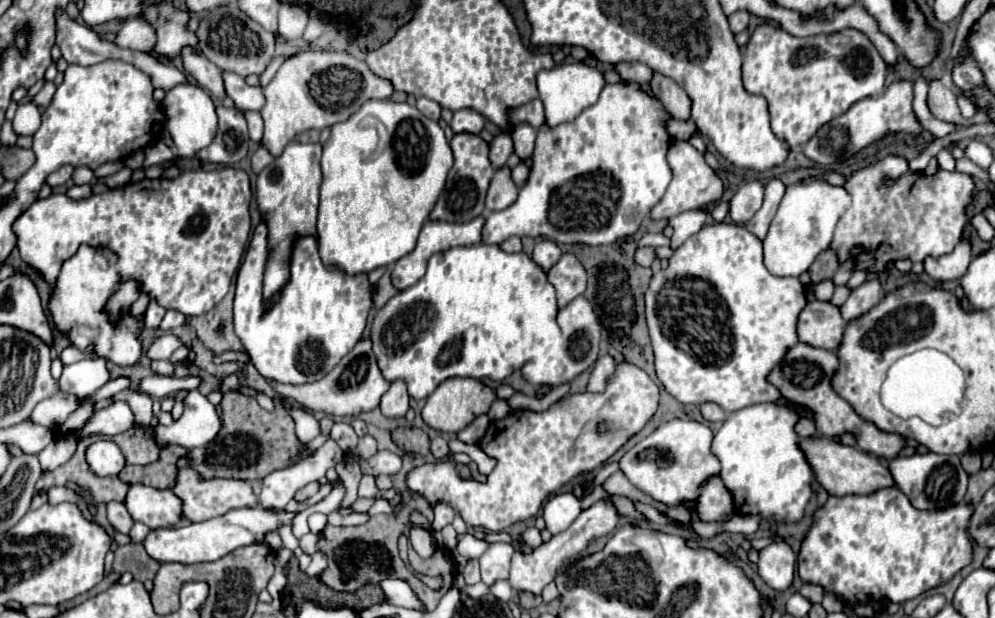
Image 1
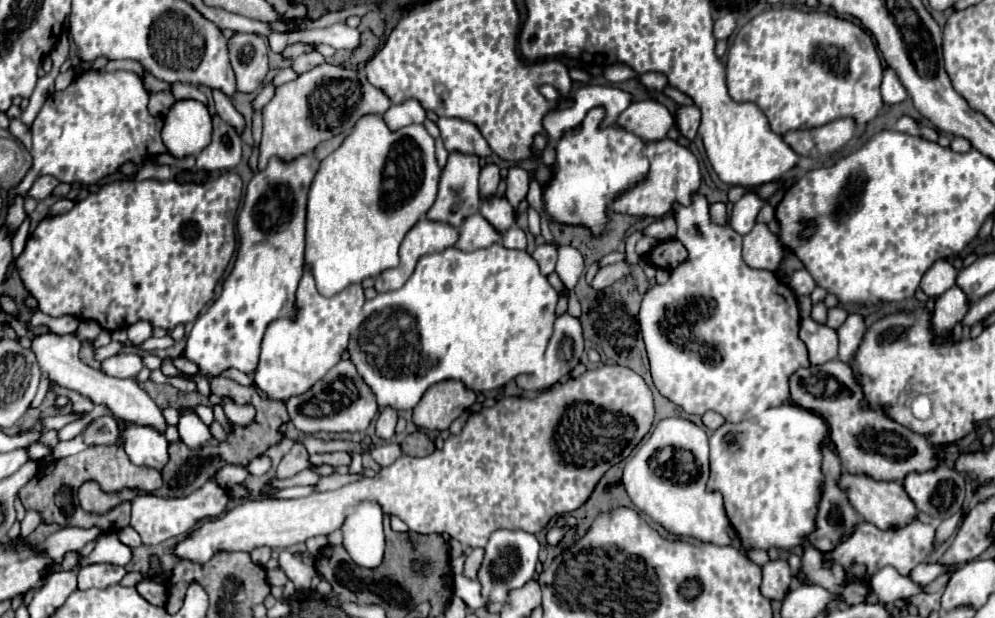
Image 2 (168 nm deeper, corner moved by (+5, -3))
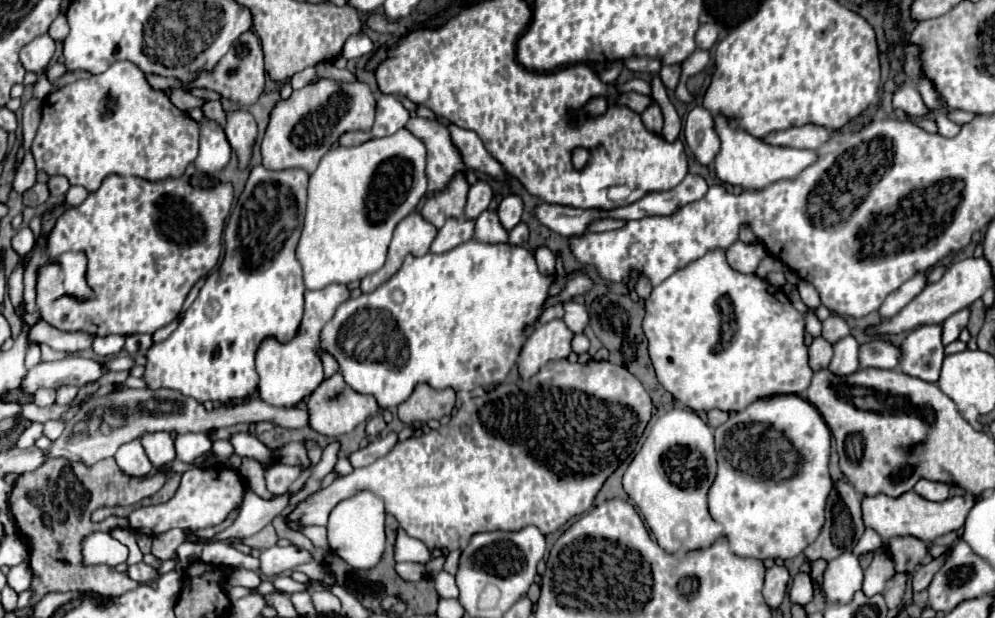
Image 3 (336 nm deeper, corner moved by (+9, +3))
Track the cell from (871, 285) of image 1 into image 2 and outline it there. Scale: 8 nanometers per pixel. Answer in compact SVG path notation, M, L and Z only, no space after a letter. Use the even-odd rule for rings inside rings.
M850 314L848 320L844 322L842 328L838 328L838 340L840 340L840 348L838 348L838 360L842 362L852 362L862 336L866 332L864 320L858 314Z

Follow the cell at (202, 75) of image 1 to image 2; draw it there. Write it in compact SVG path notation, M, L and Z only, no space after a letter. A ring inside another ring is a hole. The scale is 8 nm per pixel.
M214 90L212 94L214 94L214 106L216 106L218 116L220 116L226 124L230 124L230 126L242 136L242 132L244 132L244 128L246 128L244 116L234 108L234 104L230 102L230 98L228 98L226 94L222 94L222 92L218 92L218 90Z

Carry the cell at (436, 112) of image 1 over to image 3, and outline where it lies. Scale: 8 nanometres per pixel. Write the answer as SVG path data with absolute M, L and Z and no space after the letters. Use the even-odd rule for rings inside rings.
M380 96L378 98L378 106L376 106L376 120L372 126L372 136L382 138L382 136L390 136L396 130L404 128L406 122L410 120L410 112L402 106L398 96Z

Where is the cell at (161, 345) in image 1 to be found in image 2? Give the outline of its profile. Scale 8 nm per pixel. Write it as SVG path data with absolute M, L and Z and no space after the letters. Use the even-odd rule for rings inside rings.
M120 352L112 358L102 360L100 370L106 376L114 376L114 378L134 378L142 370L142 358L134 352Z

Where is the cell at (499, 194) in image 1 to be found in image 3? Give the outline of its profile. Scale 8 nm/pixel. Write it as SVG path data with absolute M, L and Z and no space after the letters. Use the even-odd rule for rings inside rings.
M484 210L476 218L474 240L478 240L478 242L490 242L490 244L508 242L508 230L500 224L500 218L498 218L496 210Z

